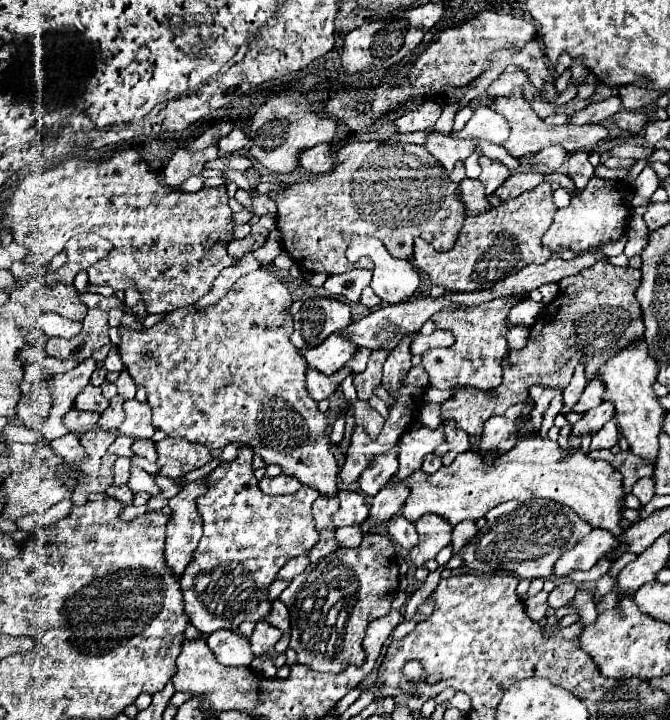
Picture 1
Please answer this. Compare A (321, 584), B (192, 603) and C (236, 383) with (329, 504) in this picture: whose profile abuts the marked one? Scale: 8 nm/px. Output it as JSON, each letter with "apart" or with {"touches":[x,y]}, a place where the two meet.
{"A":"apart","B":{"touches":[313,515]},"C":{"touches":[327,495]}}

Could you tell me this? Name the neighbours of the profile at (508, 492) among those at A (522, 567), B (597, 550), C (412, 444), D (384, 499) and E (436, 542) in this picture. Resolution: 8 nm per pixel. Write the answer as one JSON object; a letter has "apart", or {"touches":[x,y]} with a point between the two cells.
{"A":{"touches":[543,498]},"B":{"touches":[605,529]},"C":{"touches":[410,474]},"D":{"touches":[407,497]},"E":{"touches":[438,515]}}

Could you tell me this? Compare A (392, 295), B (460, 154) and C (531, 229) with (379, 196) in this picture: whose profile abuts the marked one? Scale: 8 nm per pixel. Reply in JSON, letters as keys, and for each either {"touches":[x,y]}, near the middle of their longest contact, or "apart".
{"A":{"touches":[379,240]},"B":{"touches":[436,159]},"C":{"touches":[432,244]}}

